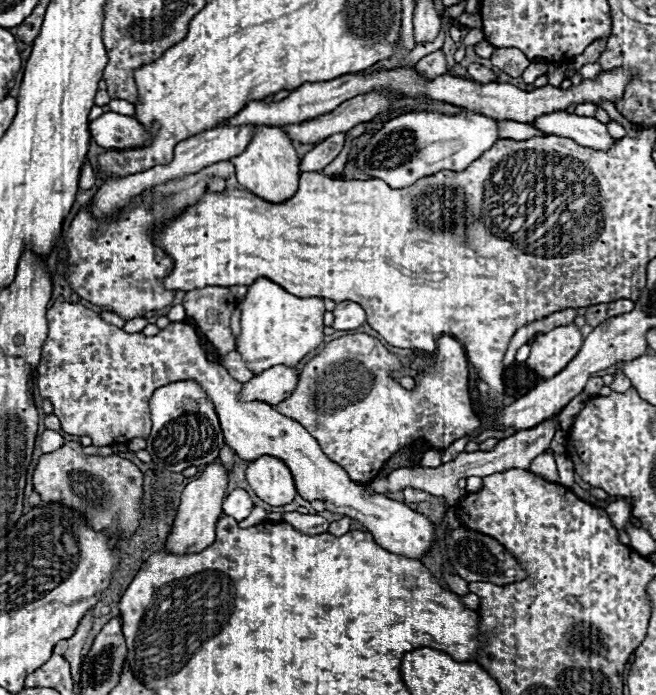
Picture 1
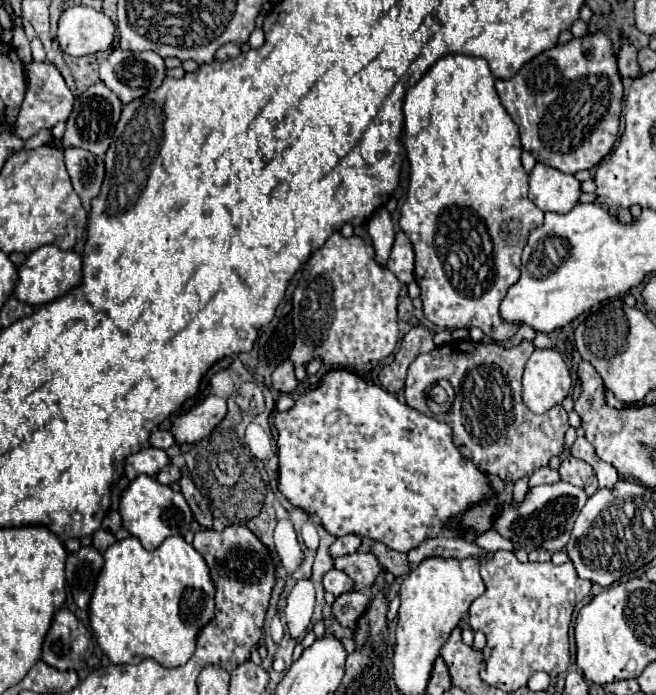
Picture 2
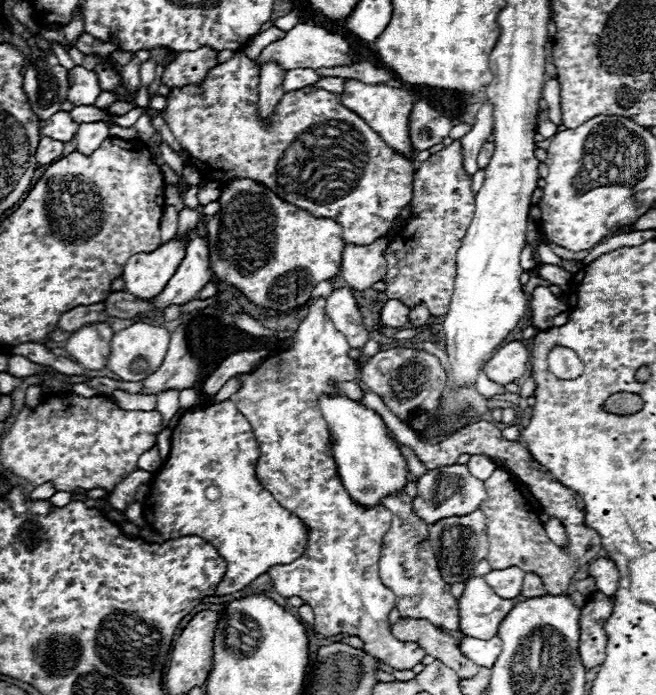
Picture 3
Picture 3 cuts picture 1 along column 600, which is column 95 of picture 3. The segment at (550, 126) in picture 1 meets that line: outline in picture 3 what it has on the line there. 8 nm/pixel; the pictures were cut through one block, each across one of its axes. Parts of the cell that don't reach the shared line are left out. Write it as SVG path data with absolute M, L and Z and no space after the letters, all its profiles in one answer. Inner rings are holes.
M92 122L92 124L80 124L74 140L76 140L76 150L84 156L90 156L104 138L108 138L108 124L104 122Z

